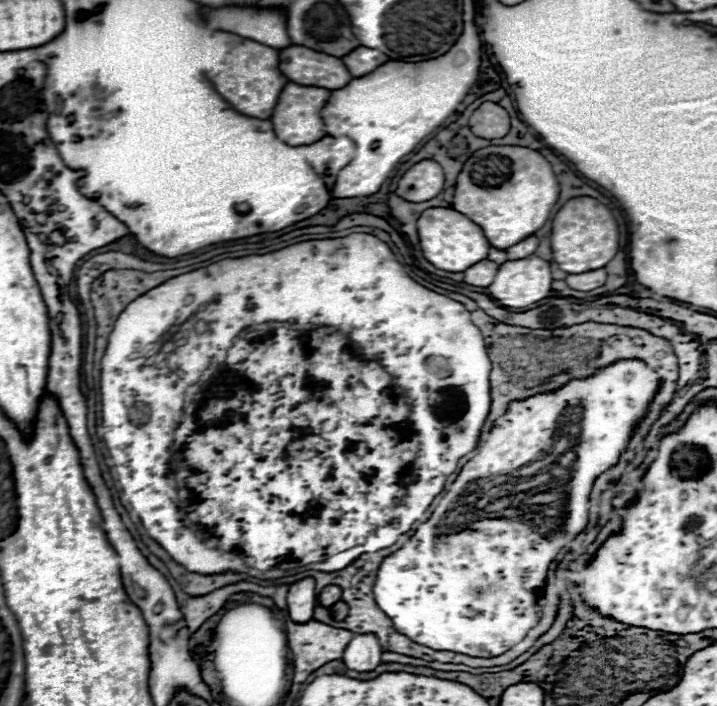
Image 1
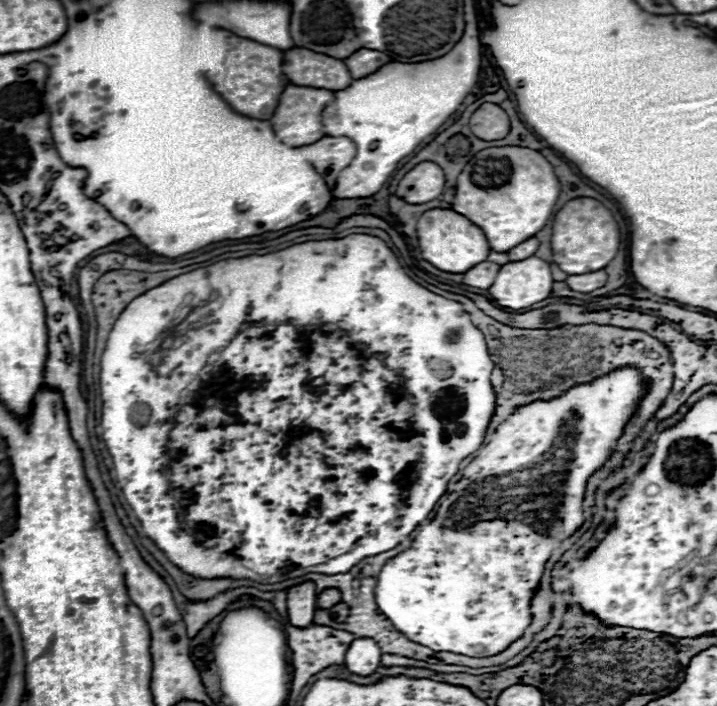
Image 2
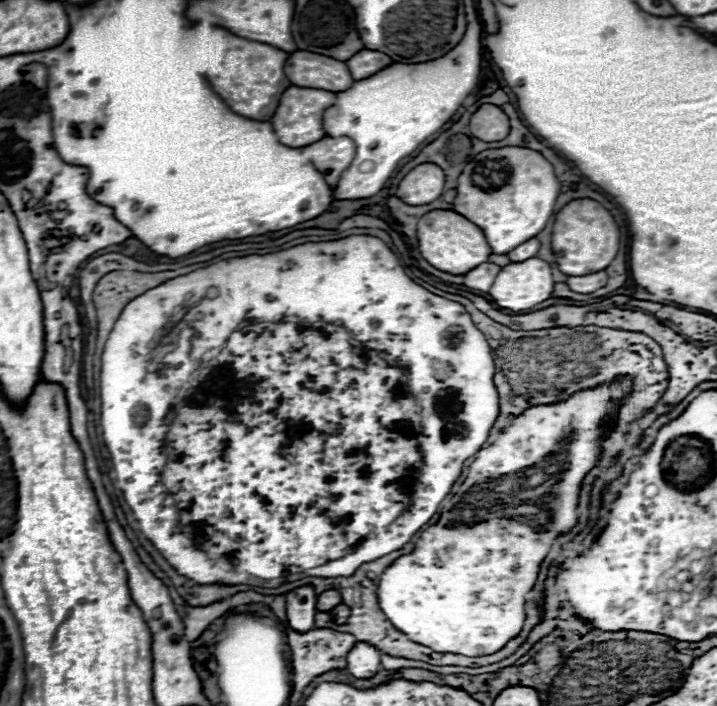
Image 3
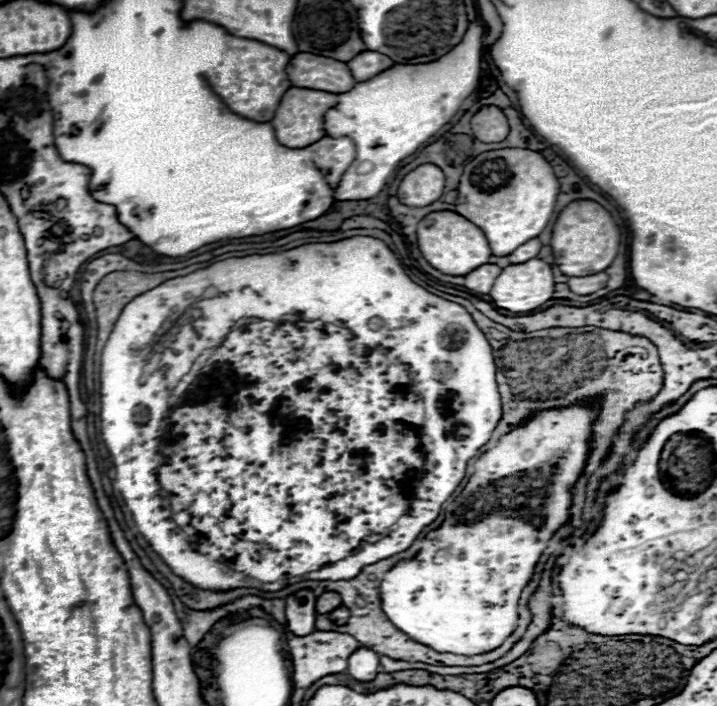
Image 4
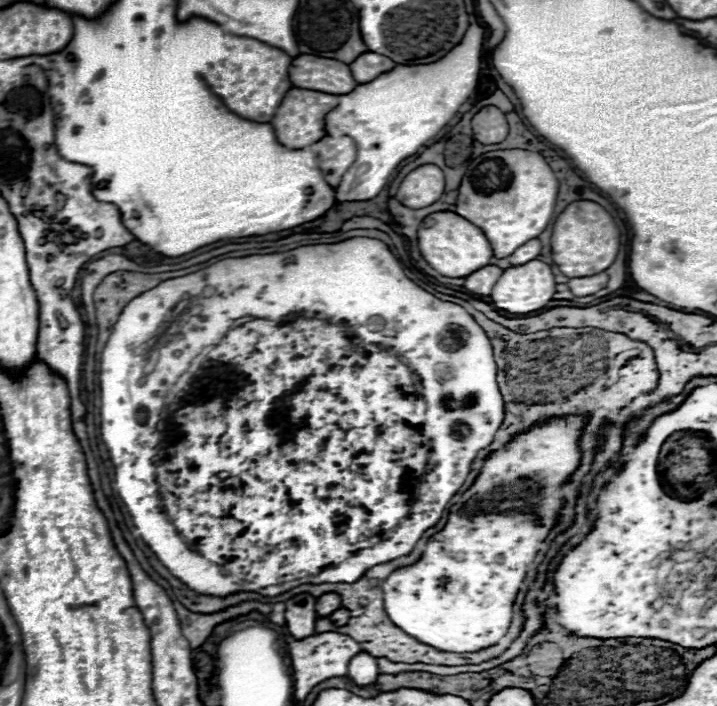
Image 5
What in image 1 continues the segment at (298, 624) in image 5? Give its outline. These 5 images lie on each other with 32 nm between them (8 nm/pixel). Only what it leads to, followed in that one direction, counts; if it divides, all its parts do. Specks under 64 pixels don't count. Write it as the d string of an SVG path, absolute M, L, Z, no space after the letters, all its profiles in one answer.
M312 576L290 584L288 590L288 614L294 622L308 622L314 614L316 606L316 582Z

